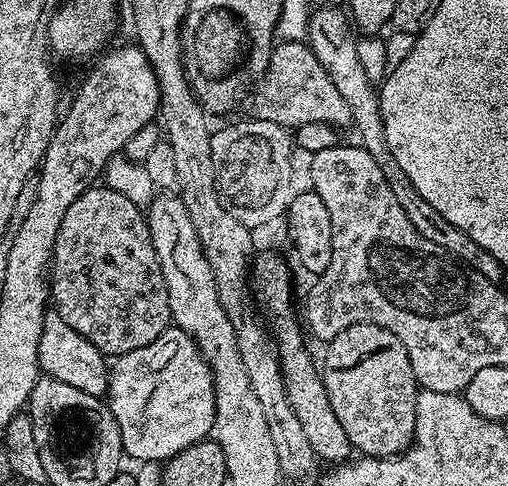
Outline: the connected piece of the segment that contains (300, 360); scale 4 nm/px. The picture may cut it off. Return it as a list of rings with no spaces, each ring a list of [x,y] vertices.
[[[263,254],[254,259],[253,286],[254,305],[261,311],[261,317],[271,337],[275,339],[285,380],[285,392],[289,396],[289,404],[293,404],[293,412],[297,412],[297,420],[301,420],[301,428],[309,439],[309,448],[313,448],[315,457],[324,463],[346,463],[352,457],[353,447],[349,436],[345,436],[345,428],[341,428],[341,420],[337,420],[333,412],[333,404],[329,404],[320,367],[307,351],[308,339],[305,337],[300,315],[299,318],[295,315],[295,298],[291,295],[291,270],[283,263],[281,255]]]

